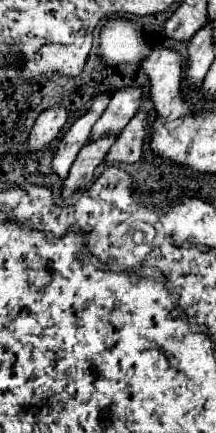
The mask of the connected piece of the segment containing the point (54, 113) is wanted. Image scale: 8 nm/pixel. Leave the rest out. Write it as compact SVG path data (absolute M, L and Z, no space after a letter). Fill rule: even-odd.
M53 105L45 111L41 111L41 115L37 117L31 135L29 135L29 149L31 151L39 151L45 145L49 145L59 131L63 129L63 125L69 119L69 111L63 105Z

